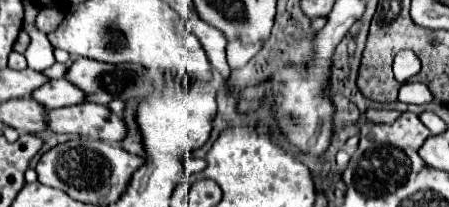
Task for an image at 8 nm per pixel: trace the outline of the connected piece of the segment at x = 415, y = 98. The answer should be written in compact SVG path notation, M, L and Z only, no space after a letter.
M403 83L399 89L399 101L423 105L432 102L433 95L423 83Z

